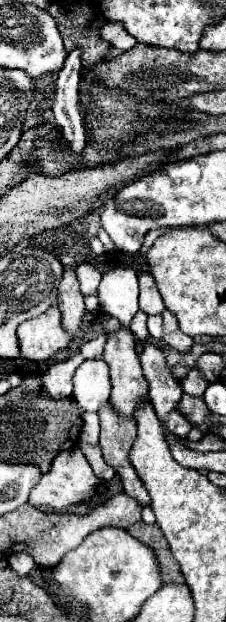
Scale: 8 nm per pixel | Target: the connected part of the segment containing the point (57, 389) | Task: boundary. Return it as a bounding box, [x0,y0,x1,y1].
[42,355,84,399]

